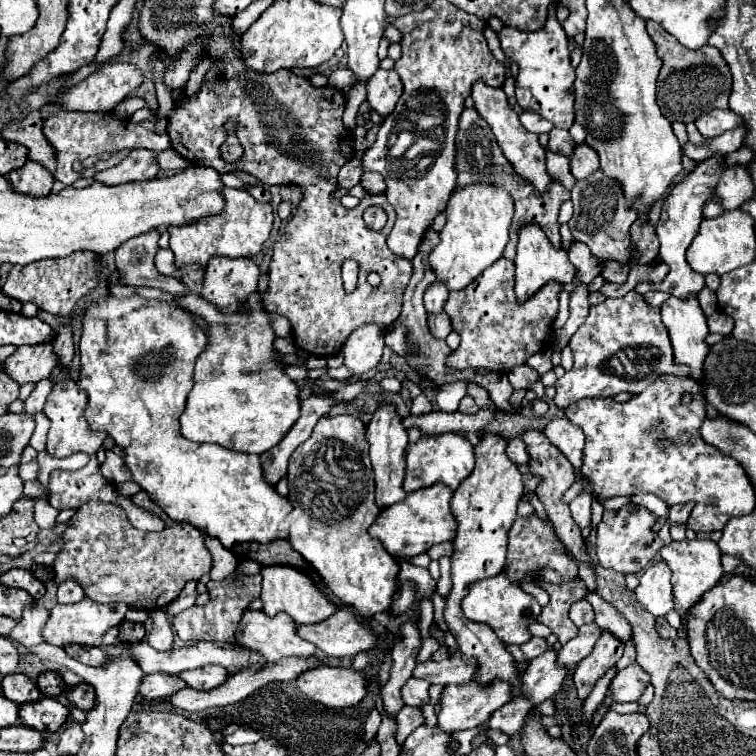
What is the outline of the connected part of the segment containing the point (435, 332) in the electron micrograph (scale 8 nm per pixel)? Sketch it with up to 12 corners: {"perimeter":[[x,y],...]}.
{"perimeter":[[447,313],[429,315],[429,331],[435,339],[451,333]]}

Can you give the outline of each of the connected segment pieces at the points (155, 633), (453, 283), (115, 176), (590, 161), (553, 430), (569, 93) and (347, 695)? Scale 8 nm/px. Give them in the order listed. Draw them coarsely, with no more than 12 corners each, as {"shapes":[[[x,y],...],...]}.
{"shapes":[[[155,611],[149,645],[157,651],[173,647],[173,631],[167,615]],[[457,189],[429,253],[449,291],[471,285],[509,239],[513,199]],[[133,149],[119,165],[95,173],[103,185],[153,179],[151,151]],[[585,143],[571,155],[577,181],[599,169],[597,153]],[[567,417],[553,419],[545,435],[579,471],[585,435]],[[555,3],[535,33],[503,27],[517,103],[569,129],[575,69]],[[315,667],[295,685],[307,699],[335,709],[357,705],[365,675]]]}

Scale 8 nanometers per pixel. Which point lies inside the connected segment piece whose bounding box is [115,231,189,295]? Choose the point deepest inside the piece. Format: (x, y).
(135, 257)

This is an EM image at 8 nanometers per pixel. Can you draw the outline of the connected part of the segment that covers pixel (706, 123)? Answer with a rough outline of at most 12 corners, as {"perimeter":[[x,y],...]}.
{"perimeter":[[713,109],[697,119],[705,137],[719,137],[743,123],[733,111]]}

